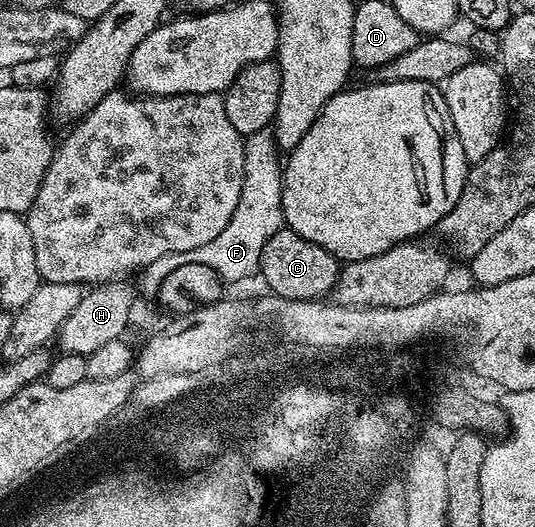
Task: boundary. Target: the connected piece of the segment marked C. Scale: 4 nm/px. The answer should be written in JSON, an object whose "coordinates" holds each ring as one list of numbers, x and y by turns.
{"coordinates":[[282,228,265,242,261,250,259,274,269,286,268,291,278,298,314,301,332,291,340,267,339,260,326,249,304,240,294,230]]}

